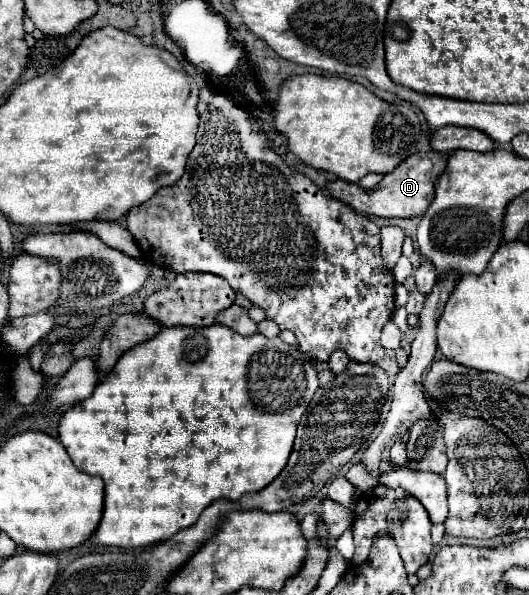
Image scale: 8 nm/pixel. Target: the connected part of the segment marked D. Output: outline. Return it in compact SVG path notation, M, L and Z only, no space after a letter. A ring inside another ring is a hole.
M436 150L416 152L408 156L394 172L386 174L386 186L364 190L358 184L336 180L328 184L328 192L330 196L342 200L344 204L348 204L350 208L354 208L358 214L364 214L364 216L382 216L382 218L422 216L434 198L434 186L446 168L446 158L448 154L442 154ZM430 176L432 176L432 182L430 182Z

